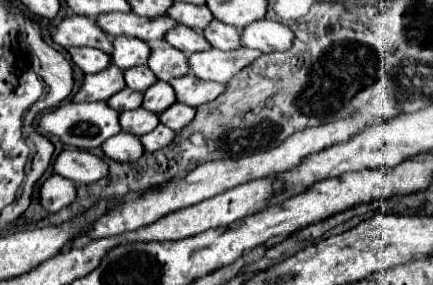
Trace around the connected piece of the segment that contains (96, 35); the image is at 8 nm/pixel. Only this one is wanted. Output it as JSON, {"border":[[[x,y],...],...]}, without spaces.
{"border":[[[67,16],[53,32],[51,36],[59,46],[71,48],[71,46],[93,46],[107,54],[113,52],[111,38],[97,26],[97,22],[89,16]]]}

